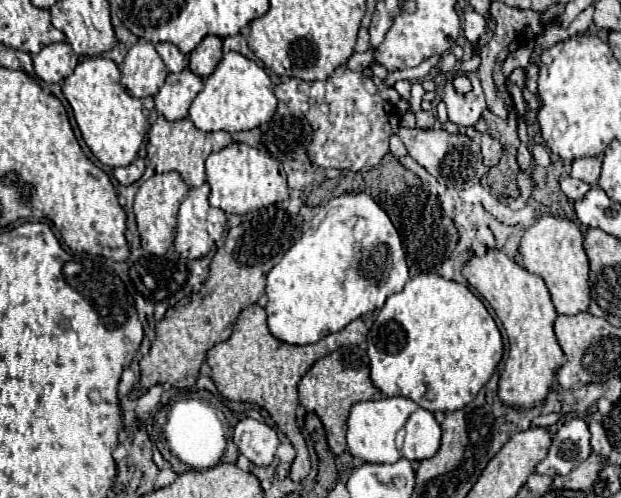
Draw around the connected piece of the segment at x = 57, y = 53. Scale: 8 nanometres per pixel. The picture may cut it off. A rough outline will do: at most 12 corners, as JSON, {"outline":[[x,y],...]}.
{"outline":[[44,46],[34,70],[44,82],[70,76],[70,46]]}

